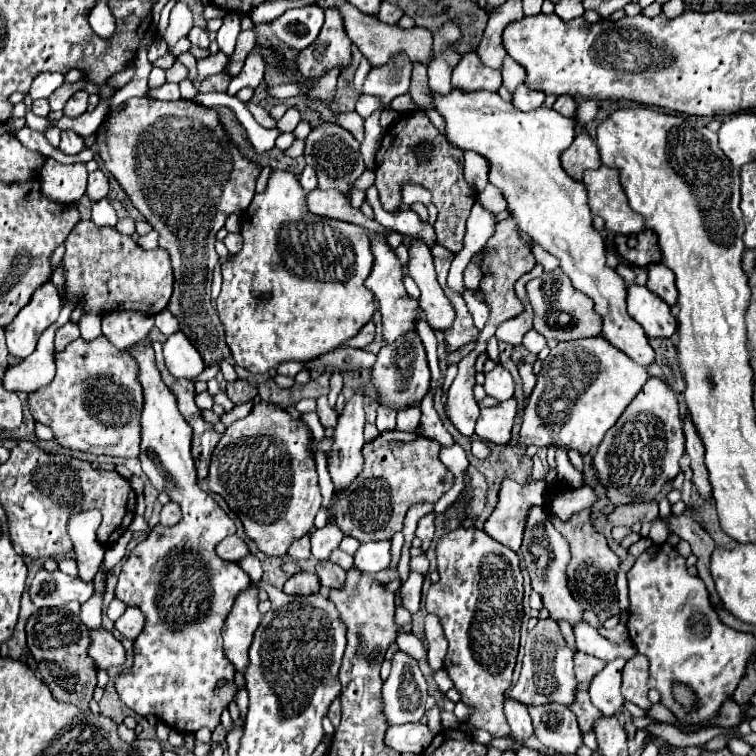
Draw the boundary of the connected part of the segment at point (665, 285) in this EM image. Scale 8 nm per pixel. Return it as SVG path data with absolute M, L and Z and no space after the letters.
M662 262L648 266L648 284L654 294L658 294L668 306L674 306L678 300L678 290L674 286L674 272Z

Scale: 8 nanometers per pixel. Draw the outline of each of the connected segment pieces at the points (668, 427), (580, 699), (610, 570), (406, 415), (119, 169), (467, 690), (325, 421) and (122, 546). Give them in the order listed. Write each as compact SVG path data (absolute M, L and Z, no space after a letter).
M648 378L644 388L604 436L594 456L594 468L604 482L606 494L614 506L650 502L662 490L666 480L672 480L680 472L682 454L684 432L676 394L664 380Z
M578 690L574 702L570 704L570 708L574 710L574 714L578 716L578 726L582 732L590 732L594 718L600 718L598 710L594 708L594 704L590 702L590 696L586 690Z
M546 506L546 514L548 514L548 520L554 524L554 528L570 544L572 558L570 558L570 564L566 568L566 576L568 576L568 588L570 588L572 596L576 598L576 602L590 604L590 610L598 614L600 622L608 620L610 616L618 616L620 614L620 608L618 608L618 590L614 586L614 572L620 566L620 558L608 548L606 538L594 530L594 522L590 518L592 510L586 508L582 512L576 512L566 522L562 522L550 510L550 506Z
M412 406L408 410L400 410L398 412L398 424L396 424L396 428L402 430L402 432L414 432L418 422L420 422L420 408Z
M130 98L124 110L110 114L104 130L98 132L98 152L104 160L106 170L120 182L134 208L150 222L150 226L160 234L158 246L170 254L174 268L174 292L168 310L178 318L180 330L190 338L194 348L202 354L206 364L214 364L228 356L228 344L224 326L218 318L216 308L210 300L212 270L218 262L214 250L216 234L224 228L230 214L240 214L254 198L256 178L262 170L260 164L250 162L242 156L240 148L228 138L222 128L220 116L214 108L200 106L192 100L154 100L154 98Z
M458 528L444 534L436 546L440 582L432 584L426 596L426 610L440 618L440 624L446 632L448 651L444 658L444 668L450 674L456 690L462 696L462 702L472 708L467 724L476 730L490 732L492 738L514 738L507 723L502 702L504 692L512 684L512 670L516 664L518 642L520 642L520 622L524 616L522 610L522 574L520 558L510 548L502 546L490 538L484 530L478 528Z
M321 396L317 399L316 412L324 429L337 425L338 415L329 405L327 396Z
M126 530L116 544L112 544L110 548L106 548L106 556L104 556L104 562L102 562L102 570L104 570L104 580L106 580L106 574L110 572L110 568L114 568L122 558L124 558L124 550L126 550L126 544L130 542L132 538L132 530Z

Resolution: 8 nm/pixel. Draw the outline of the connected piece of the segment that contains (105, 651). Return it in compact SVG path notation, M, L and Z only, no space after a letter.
M104 628L90 630L88 654L96 662L96 666L102 670L106 670L108 666L122 666L126 660L126 652L124 652L124 646L120 644L120 640L116 640L112 636L112 632L108 632Z

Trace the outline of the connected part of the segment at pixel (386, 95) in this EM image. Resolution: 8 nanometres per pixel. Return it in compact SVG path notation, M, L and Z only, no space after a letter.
M402 52L396 58L390 58L384 66L378 66L374 70L370 70L370 74L366 76L364 82L364 94L374 94L380 96L382 106L378 108L378 112L382 112L382 108L388 106L388 102L394 96L406 94L410 88L410 79L412 73L412 62L410 58Z

